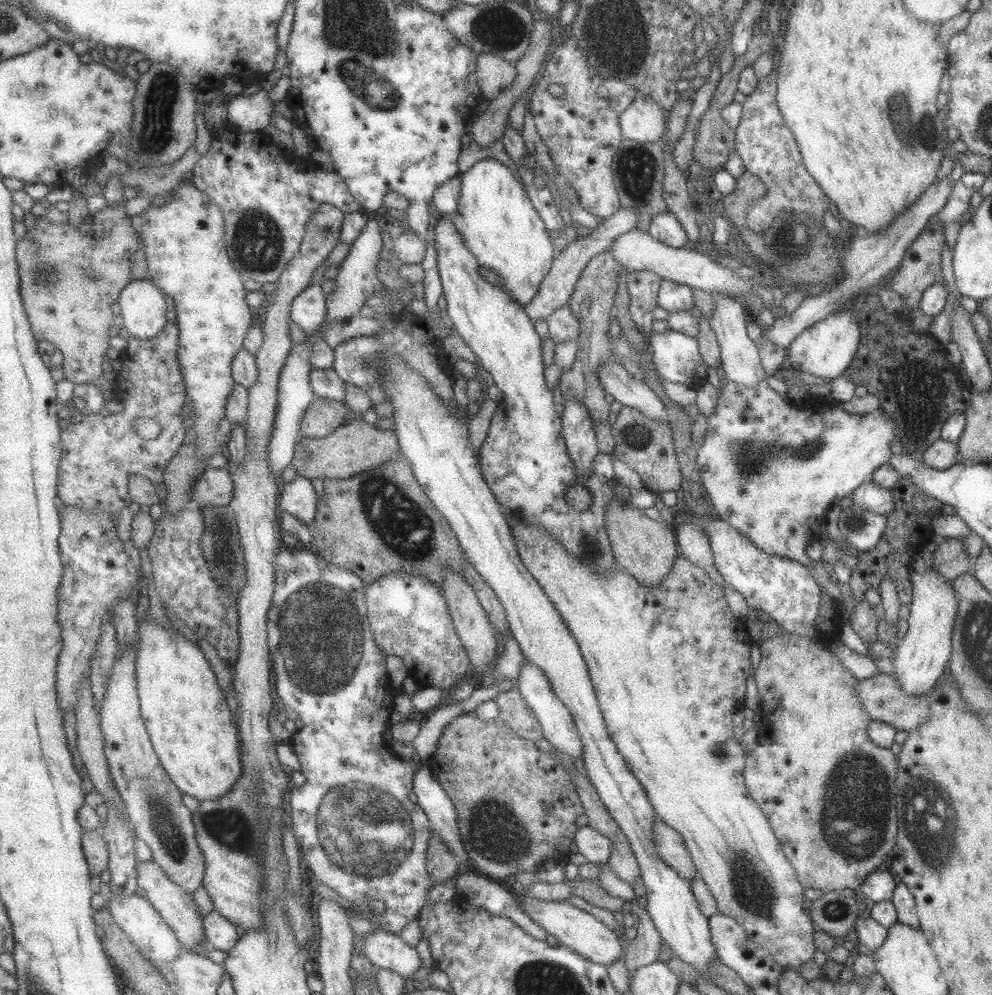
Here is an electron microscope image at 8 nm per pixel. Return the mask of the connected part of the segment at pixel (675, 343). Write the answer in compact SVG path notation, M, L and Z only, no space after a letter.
M668 328L664 332L653 332L646 345L653 358L652 364L662 378L695 389L707 382L709 366L700 354L697 339Z

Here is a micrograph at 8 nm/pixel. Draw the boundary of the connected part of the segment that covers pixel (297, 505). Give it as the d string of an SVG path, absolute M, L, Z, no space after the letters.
M299 475L284 485L281 495L281 512L288 511L300 520L314 524L320 506L320 494L310 478Z

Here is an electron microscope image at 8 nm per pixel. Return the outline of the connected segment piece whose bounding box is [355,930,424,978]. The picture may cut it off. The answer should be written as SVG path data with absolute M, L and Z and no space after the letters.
M384 930L364 938L356 938L355 948L358 948L358 951L362 949L376 967L389 968L406 978L414 978L414 974L424 966L424 959L418 948L410 946L401 935Z

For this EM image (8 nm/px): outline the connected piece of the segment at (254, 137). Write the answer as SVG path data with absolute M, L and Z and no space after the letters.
M229 123L222 129L213 130L213 143L206 155L202 156L195 168L194 181L200 191L211 196L223 208L228 218L228 249L235 265L249 280L261 283L279 282L288 265L301 253L312 217L319 213L325 203L335 205L347 214L360 212L364 206L352 194L346 180L334 170L321 170L311 159L300 157L295 150L284 150L272 134L242 130Z

